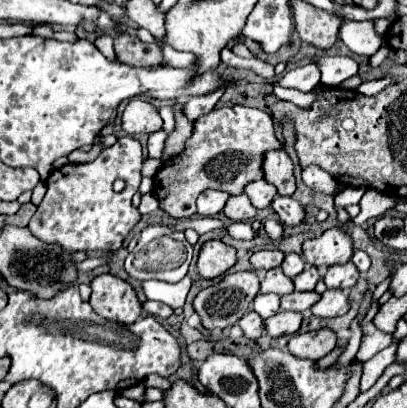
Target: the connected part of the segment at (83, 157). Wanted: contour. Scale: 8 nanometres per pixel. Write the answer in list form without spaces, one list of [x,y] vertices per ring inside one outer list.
[[[94,145],[88,152],[84,152],[81,149],[73,151],[68,156],[69,163],[87,163],[95,160],[103,149],[94,149]]]

